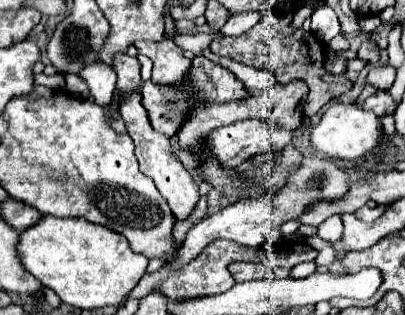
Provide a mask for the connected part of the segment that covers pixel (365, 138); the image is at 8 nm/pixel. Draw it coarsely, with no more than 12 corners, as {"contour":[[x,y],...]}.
{"contour":[[337,102],[311,126],[317,152],[357,160],[381,138],[381,120]]}

